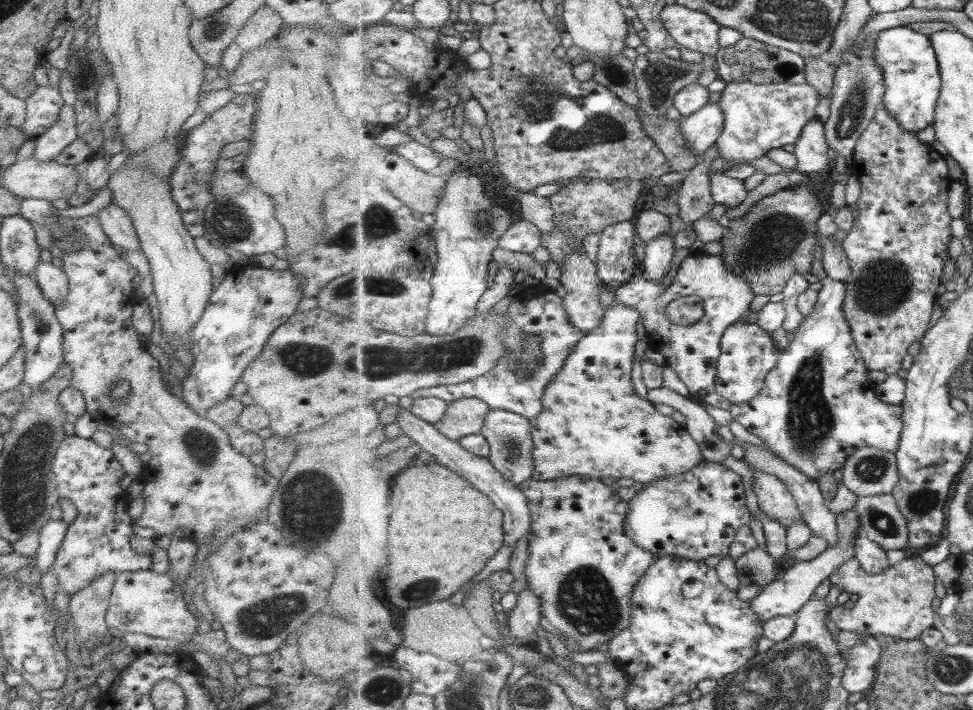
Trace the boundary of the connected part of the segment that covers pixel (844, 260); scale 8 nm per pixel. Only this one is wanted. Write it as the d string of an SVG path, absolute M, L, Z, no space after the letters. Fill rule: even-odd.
M821 236L821 238L818 238L818 244L823 248L824 258L821 261L826 275L831 279L846 283L847 278L852 274L852 269L848 254L841 243L835 242L832 237Z

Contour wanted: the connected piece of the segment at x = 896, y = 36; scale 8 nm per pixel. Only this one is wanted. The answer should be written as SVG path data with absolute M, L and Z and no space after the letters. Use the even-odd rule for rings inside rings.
M909 26L895 27L878 34L876 61L883 67L888 86L883 106L911 132L921 132L934 124L942 92L938 55L930 36Z

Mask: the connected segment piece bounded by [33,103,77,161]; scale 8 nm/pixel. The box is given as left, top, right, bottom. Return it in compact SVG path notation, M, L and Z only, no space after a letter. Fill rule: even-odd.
M63 103L59 107L56 121L34 139L33 158L51 160L63 147L77 139L75 117L73 106Z

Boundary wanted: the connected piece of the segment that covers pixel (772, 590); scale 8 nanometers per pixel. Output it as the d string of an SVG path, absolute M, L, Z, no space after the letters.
M852 508L837 514L837 526L837 544L830 546L821 556L813 560L799 561L793 564L793 566L785 567L781 576L775 582L769 583L769 586L766 586L758 597L750 601L754 611L761 618L763 627L764 623L769 622L772 618L798 614L816 594L816 590L824 580L829 579L833 572L841 568L846 562L856 558L856 544L858 538L863 533L859 513L855 508Z

